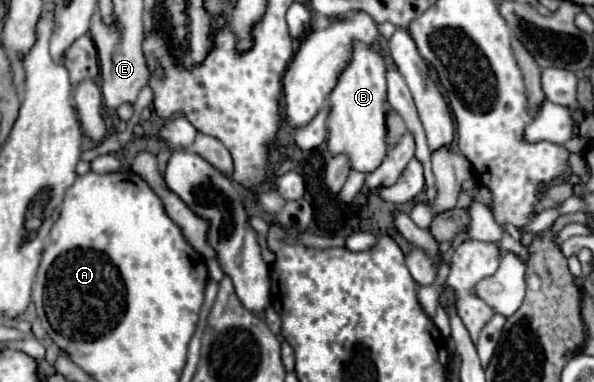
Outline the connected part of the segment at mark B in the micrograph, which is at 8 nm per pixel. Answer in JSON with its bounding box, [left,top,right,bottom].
[328,44,386,174]

